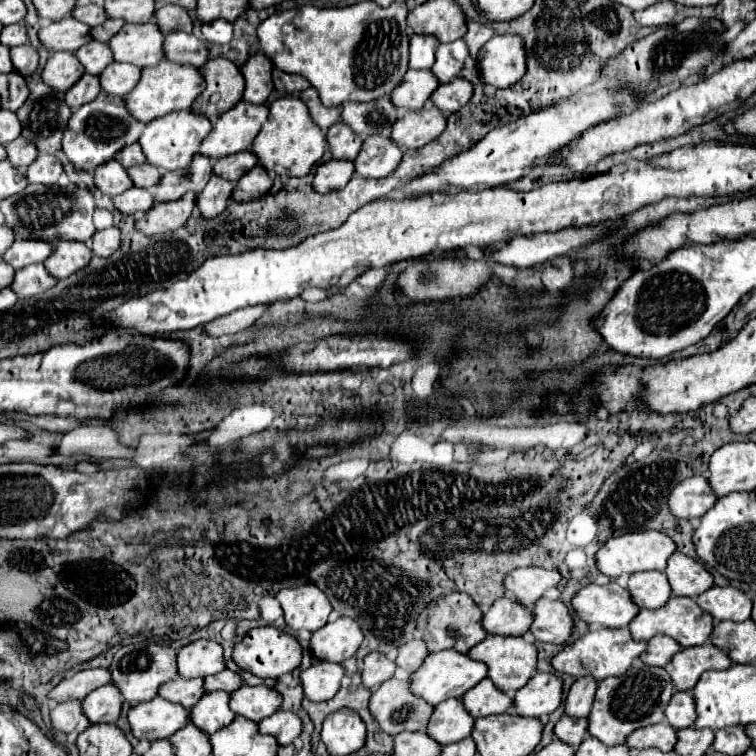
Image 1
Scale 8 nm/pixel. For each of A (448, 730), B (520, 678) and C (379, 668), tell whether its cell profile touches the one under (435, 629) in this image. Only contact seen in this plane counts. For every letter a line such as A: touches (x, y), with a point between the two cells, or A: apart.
A: apart
B: touches (476, 643)
C: apart

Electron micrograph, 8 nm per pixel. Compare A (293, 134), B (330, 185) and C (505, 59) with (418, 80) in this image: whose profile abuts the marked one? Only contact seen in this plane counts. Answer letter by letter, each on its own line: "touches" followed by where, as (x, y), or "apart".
A: apart
B: apart
C: apart

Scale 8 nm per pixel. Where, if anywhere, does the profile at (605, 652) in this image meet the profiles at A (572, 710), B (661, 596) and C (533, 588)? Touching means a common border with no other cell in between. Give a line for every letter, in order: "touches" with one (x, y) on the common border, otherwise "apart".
A: touches (587, 676)
B: apart
C: apart

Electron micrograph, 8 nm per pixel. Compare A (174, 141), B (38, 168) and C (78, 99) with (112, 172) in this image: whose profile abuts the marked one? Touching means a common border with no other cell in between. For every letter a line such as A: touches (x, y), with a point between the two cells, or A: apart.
A: apart
B: apart
C: apart

